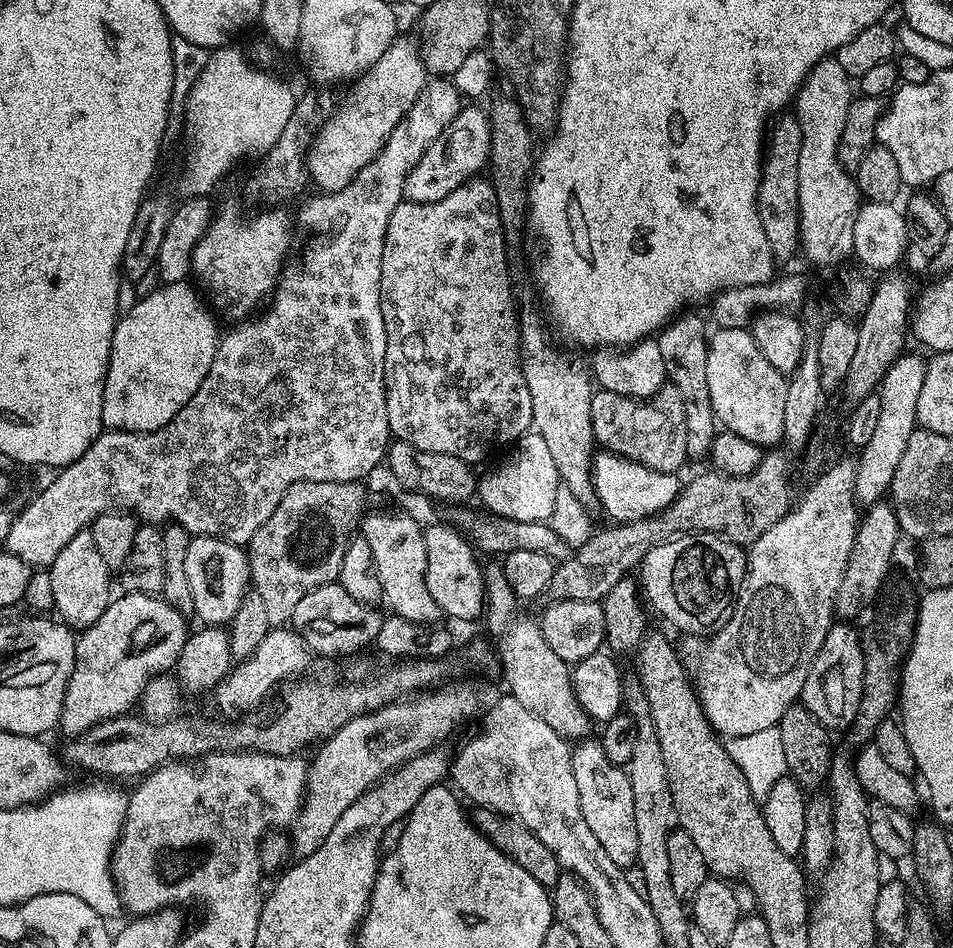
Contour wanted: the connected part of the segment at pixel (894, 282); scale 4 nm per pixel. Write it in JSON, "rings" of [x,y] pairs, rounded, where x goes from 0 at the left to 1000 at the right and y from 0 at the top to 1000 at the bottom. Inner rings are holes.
{"rings":[[[932,289],[918,296],[909,331],[903,333],[900,348],[900,370],[892,382],[892,390],[884,406],[884,414],[901,424],[922,410],[934,386],[950,370],[949,353],[955,350],[955,316],[953,321],[953,295],[949,291]]]}

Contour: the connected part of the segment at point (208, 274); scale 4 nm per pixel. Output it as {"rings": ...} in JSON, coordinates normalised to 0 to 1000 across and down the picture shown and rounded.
{"rings":[[[237,216],[232,224],[230,220],[224,227],[222,237],[218,239],[216,247],[206,256],[201,265],[201,291],[209,307],[232,334],[235,332],[237,336],[243,338],[239,340],[255,340],[261,336],[278,320],[279,313],[289,305],[291,295],[300,283],[298,273],[306,262],[307,229],[301,228],[297,224],[299,220],[294,217],[285,217],[277,223],[281,224],[269,224],[265,228],[255,228],[250,216]]]}

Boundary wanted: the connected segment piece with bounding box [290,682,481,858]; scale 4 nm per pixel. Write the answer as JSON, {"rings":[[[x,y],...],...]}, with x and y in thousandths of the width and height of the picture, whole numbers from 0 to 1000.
{"rings":[[[483,719],[480,726],[470,725],[433,732],[374,755],[335,786],[336,794],[326,801],[323,809],[323,834],[319,850],[304,873],[304,895],[312,904],[329,901],[329,897],[342,888],[342,880],[350,876],[350,867],[359,863],[359,858],[371,850],[376,842],[380,842],[404,819],[428,802],[454,792],[481,764],[493,758],[499,750],[505,750],[504,734],[495,719]]]}

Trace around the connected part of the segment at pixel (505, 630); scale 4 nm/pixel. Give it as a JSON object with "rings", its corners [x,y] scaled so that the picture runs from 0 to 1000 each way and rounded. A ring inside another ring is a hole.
{"rings":[[[524,594],[516,595],[508,602],[508,649],[506,658],[512,661],[511,670],[518,680],[523,693],[523,705],[529,708],[529,717],[533,720],[532,729],[556,753],[569,757],[577,770],[581,770],[597,783],[608,783],[618,775],[623,768],[609,744],[600,727],[600,711],[597,700],[573,677],[566,657],[561,653],[553,654],[547,634],[535,623],[535,614],[531,614],[531,605]]]}

